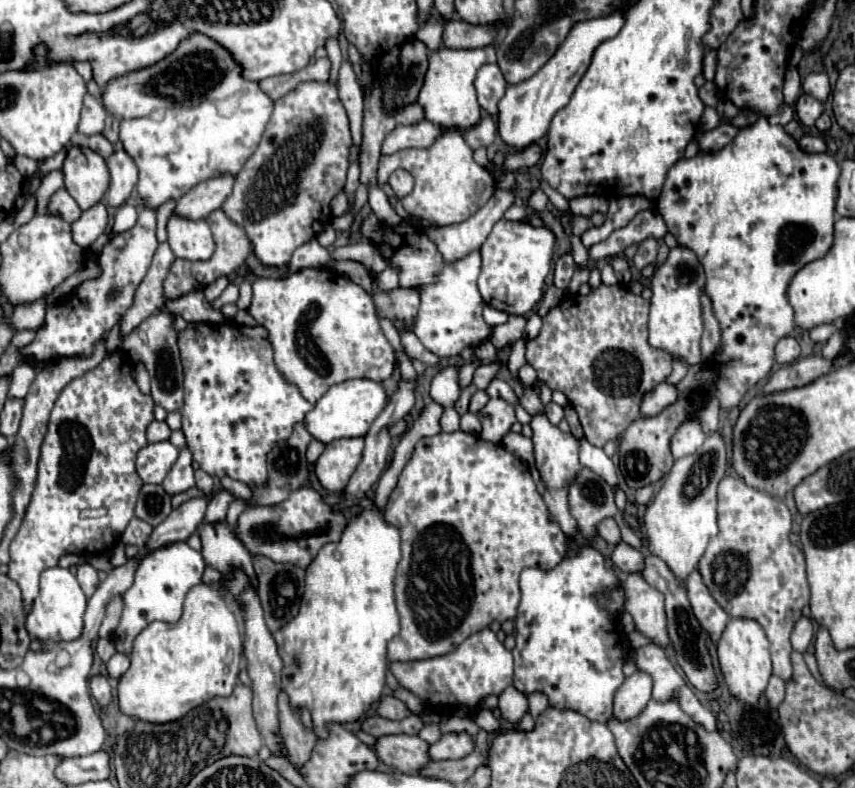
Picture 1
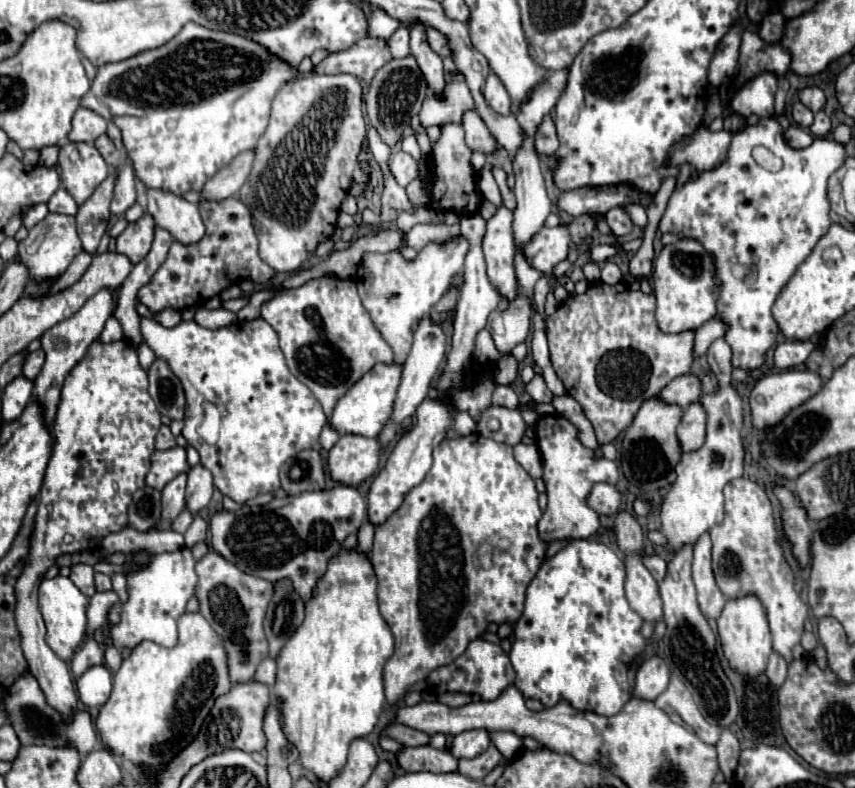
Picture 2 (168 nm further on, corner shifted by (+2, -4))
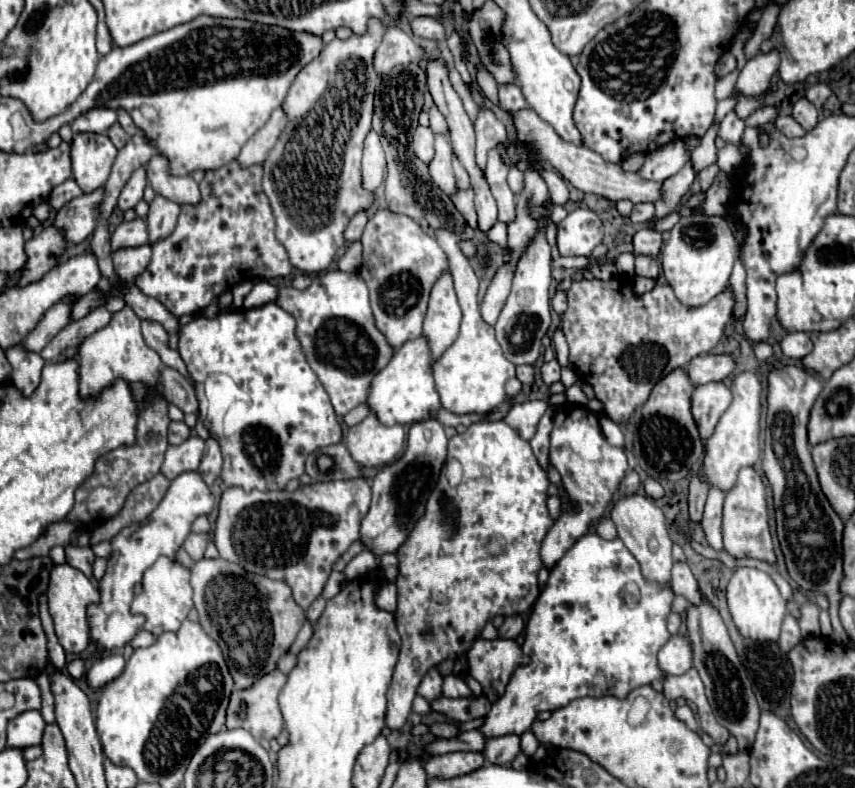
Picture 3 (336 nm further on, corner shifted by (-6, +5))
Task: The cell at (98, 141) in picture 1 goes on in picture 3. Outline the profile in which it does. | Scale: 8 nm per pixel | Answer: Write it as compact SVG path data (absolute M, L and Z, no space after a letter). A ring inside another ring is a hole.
M115 122L111 128L109 128L109 138L111 138L111 142L117 146L117 148L123 148L125 146L125 142L129 140L129 136L125 134L125 130L121 128L121 124L119 122Z

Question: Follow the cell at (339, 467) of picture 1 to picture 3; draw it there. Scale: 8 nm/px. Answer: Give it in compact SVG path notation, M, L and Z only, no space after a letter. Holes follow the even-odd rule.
M369 414L357 426L351 426L345 434L345 446L353 460L365 468L391 464L403 450L405 430L401 424L385 426L375 414Z

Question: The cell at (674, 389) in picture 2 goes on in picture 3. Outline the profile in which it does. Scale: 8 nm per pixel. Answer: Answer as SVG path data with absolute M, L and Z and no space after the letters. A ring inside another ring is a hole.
M703 354L691 360L687 366L687 374L695 386L725 380L733 374L737 362L731 354Z

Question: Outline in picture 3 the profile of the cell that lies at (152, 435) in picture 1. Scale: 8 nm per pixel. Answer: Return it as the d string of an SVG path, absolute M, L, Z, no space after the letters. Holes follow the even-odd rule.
M171 422L169 424L169 444L181 444L189 438L191 430L187 428L185 422Z

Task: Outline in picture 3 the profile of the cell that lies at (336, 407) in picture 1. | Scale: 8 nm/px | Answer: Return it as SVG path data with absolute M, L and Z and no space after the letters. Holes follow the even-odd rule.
M425 336L405 342L405 346L401 346L393 354L391 362L375 376L367 404L371 406L373 414L387 426L415 424L415 422L431 418L435 412L443 408L441 398L435 388L433 358L429 350L429 340Z

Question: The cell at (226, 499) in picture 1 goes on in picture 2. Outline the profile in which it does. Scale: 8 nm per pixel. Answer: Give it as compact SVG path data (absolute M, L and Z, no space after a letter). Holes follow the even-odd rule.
M195 515L193 523L189 525L189 529L185 533L185 547L191 549L197 541L205 541L207 539L207 529L209 529L209 523L203 517Z

